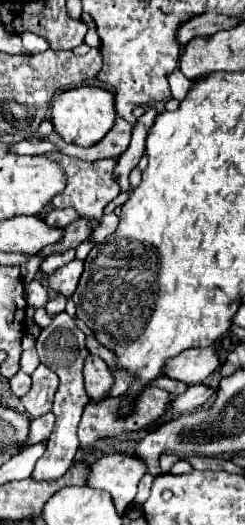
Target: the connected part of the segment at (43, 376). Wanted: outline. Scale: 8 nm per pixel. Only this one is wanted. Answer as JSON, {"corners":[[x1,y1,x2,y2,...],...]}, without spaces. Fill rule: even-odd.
{"corners":[[40,364,32,372,32,388,26,396,22,396,22,404,26,406,32,418,40,418,52,410,52,398,58,388,58,376,44,364]]}

